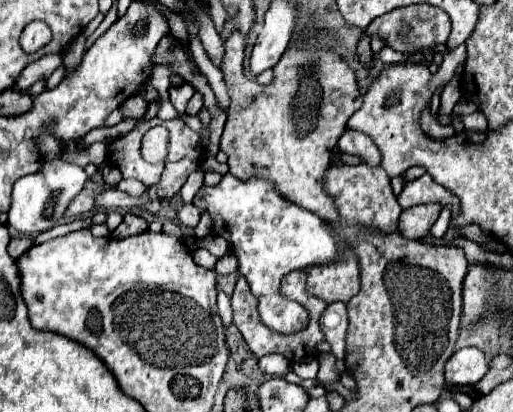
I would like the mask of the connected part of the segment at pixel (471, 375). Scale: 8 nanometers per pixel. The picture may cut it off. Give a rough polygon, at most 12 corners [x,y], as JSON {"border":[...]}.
{"border":[[478,348],[458,350],[444,368],[452,386],[472,386],[488,372]]}

